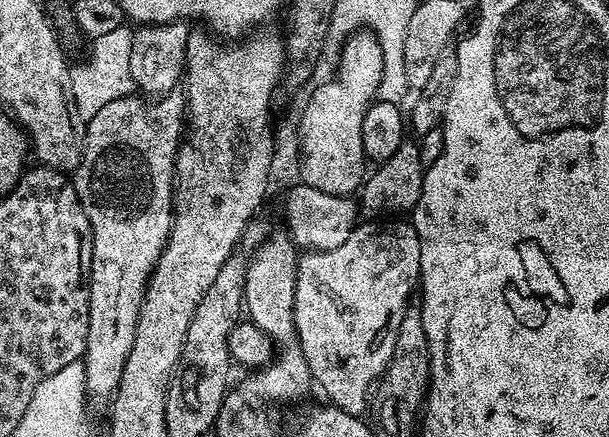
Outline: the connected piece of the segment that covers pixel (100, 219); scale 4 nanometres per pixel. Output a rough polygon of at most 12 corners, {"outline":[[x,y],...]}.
{"outline":[[175,89],[110,101],[72,182],[90,222],[84,366],[118,389],[174,228]]}

